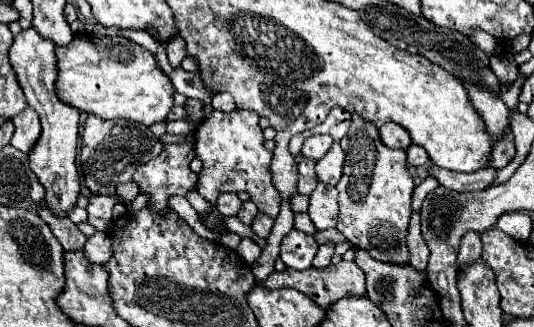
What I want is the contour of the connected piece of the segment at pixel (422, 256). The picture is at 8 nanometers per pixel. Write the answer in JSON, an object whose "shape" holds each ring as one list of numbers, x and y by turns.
{"shape":[[419,212,411,214,407,244,409,244,409,252,411,252,411,258,409,258,411,266,415,270,421,270,425,274,425,266,429,262,429,248,425,246,423,236,421,236,421,218,419,218]]}

